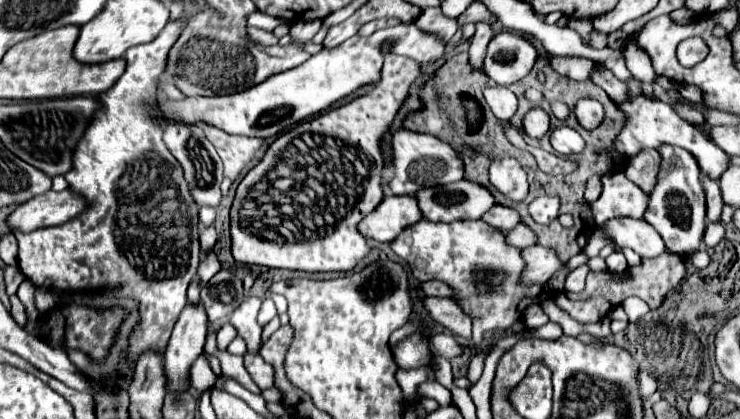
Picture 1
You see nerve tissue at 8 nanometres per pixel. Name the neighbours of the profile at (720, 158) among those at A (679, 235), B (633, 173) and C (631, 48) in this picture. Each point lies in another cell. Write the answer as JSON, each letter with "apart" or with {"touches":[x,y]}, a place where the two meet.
{"A":{"touches":[684,150]},"B":{"touches":[641,150]},"C":{"touches":[647,96]}}

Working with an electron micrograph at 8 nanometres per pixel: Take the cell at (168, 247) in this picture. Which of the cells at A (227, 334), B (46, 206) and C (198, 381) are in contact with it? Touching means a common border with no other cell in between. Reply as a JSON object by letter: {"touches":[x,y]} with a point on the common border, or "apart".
{"A":"apart","B":{"touches":[62,223]},"C":"apart"}

